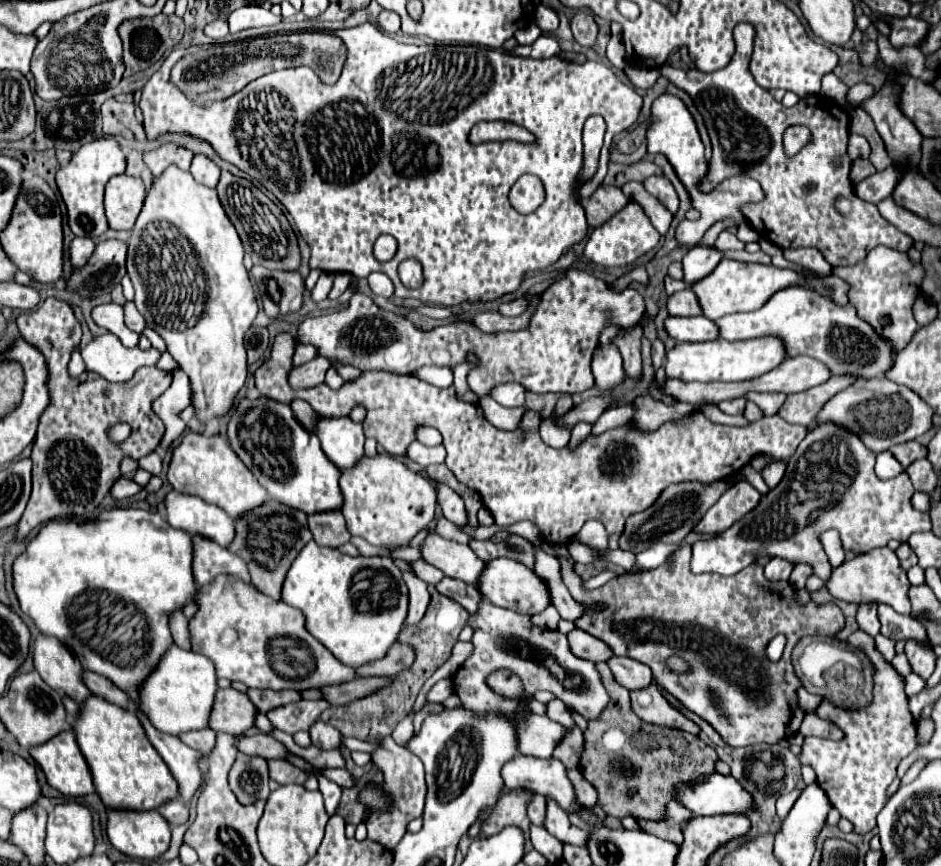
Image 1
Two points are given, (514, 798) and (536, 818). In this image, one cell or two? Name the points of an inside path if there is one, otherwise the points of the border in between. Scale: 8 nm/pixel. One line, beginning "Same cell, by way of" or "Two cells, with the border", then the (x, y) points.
Two cells, with the border (532, 824), (528, 816), (528, 806), (530, 805), (530, 802), (532, 802), (536, 794)

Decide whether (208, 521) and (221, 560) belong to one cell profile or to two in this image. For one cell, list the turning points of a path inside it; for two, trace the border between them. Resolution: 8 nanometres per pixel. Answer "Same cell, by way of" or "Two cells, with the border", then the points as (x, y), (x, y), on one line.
Two cells, with the border (193, 536), (200, 535), (201, 537), (207, 538), (208, 540), (216, 541), (216, 544), (221, 545), (221, 547), (224, 547), (225, 549), (228, 549)

